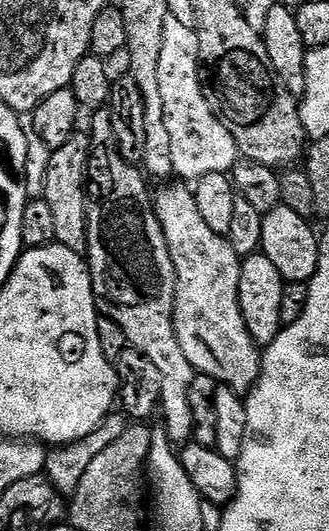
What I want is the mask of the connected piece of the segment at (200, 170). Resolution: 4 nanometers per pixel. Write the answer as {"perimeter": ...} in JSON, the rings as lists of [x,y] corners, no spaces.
{"perimeter":[[[168,16],[163,26],[157,59],[159,86],[163,94],[163,114],[167,118],[167,130],[171,133],[173,171],[185,182],[195,182],[203,178],[203,174],[228,173],[239,159],[235,138],[213,113],[201,89],[200,59],[196,31],[183,26],[179,18]]]}

